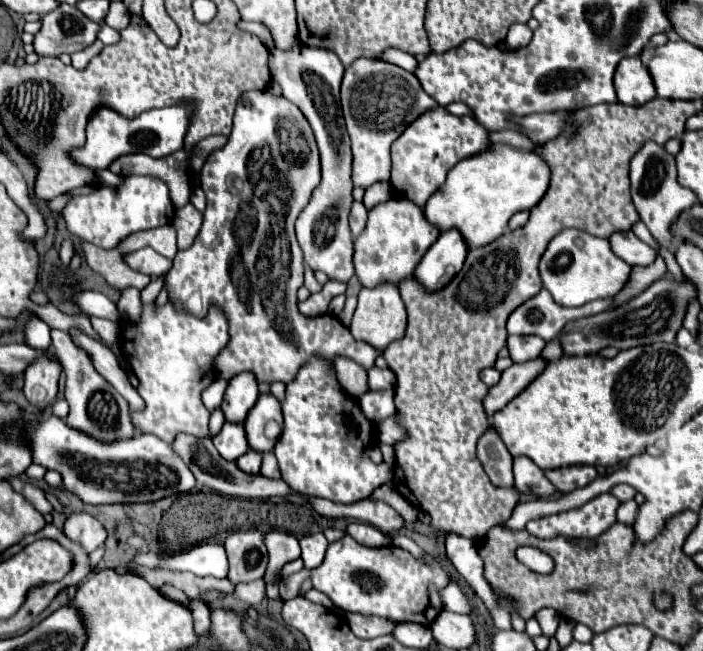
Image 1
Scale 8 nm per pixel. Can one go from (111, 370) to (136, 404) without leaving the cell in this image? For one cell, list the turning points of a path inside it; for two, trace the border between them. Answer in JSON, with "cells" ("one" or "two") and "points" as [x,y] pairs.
{"cells":"one","points":[[121,389]]}

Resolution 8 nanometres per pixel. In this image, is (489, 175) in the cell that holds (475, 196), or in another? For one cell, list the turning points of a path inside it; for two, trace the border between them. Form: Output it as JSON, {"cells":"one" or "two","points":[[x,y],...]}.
{"cells":"one","points":[[481,183]]}

